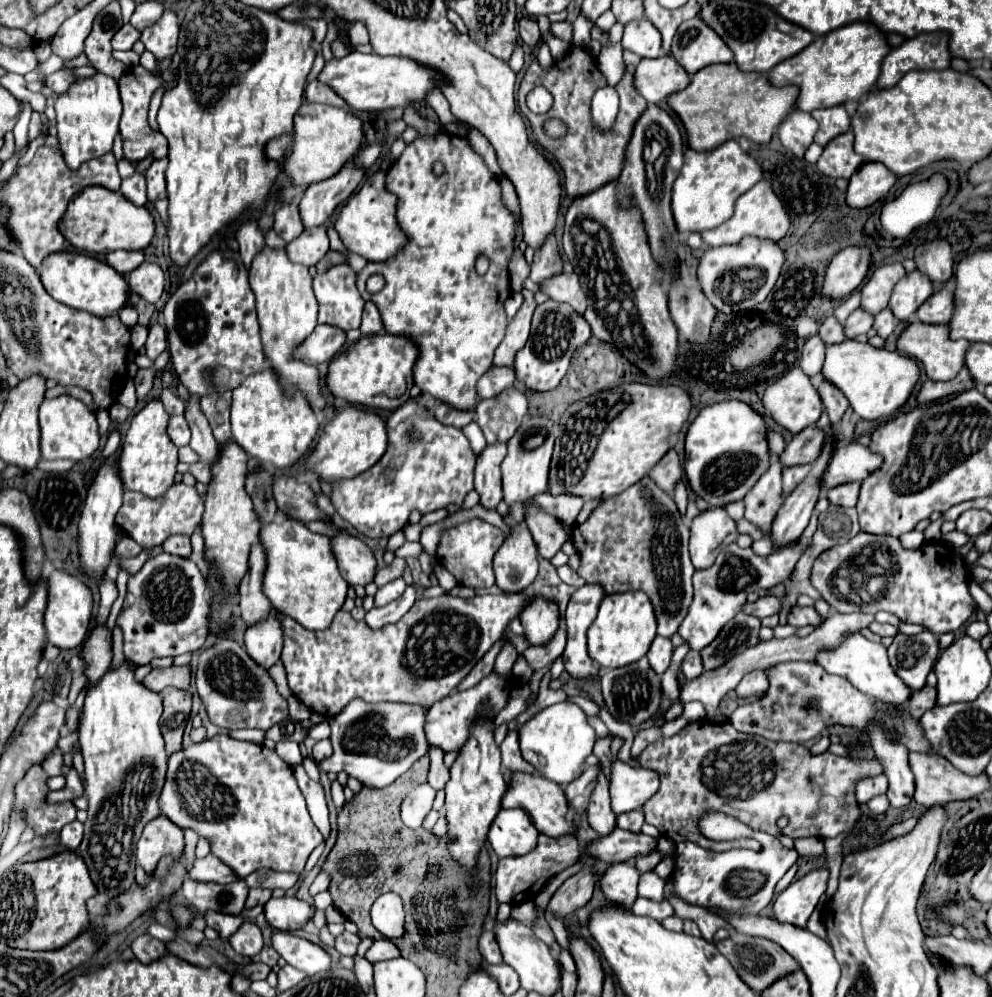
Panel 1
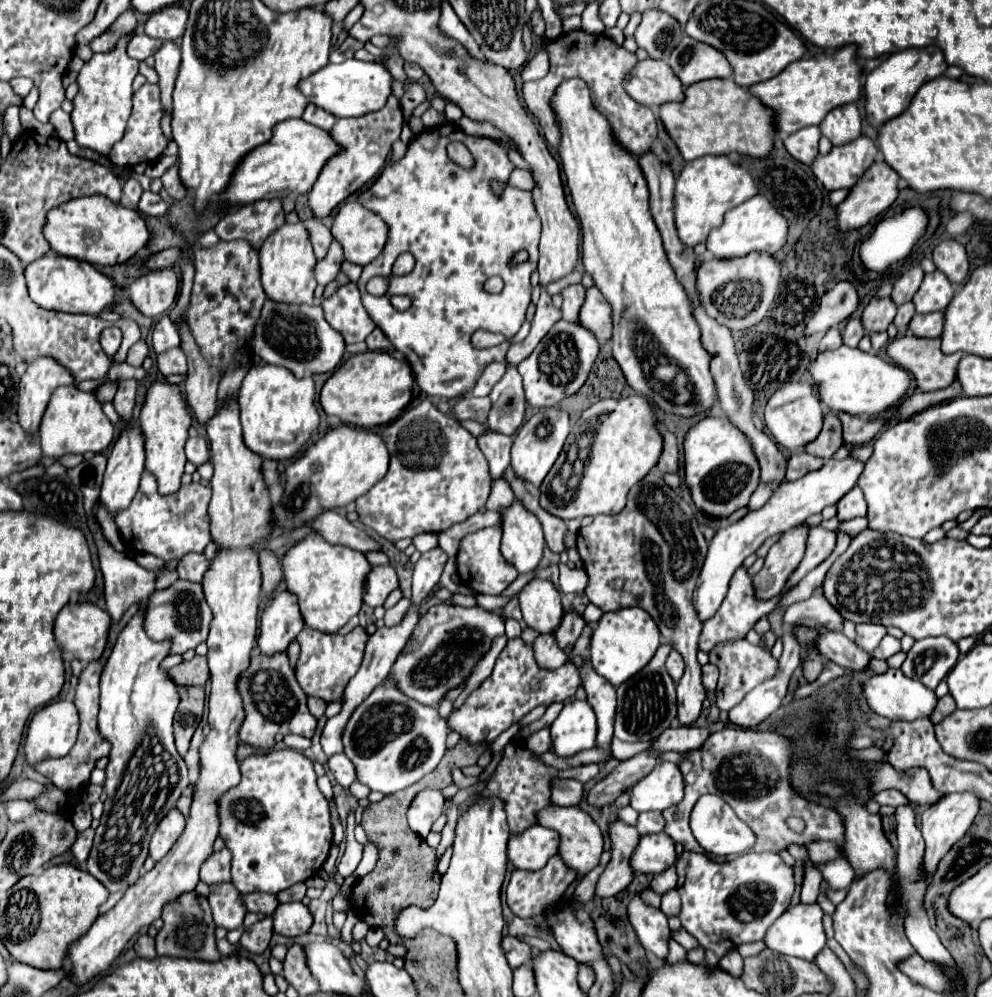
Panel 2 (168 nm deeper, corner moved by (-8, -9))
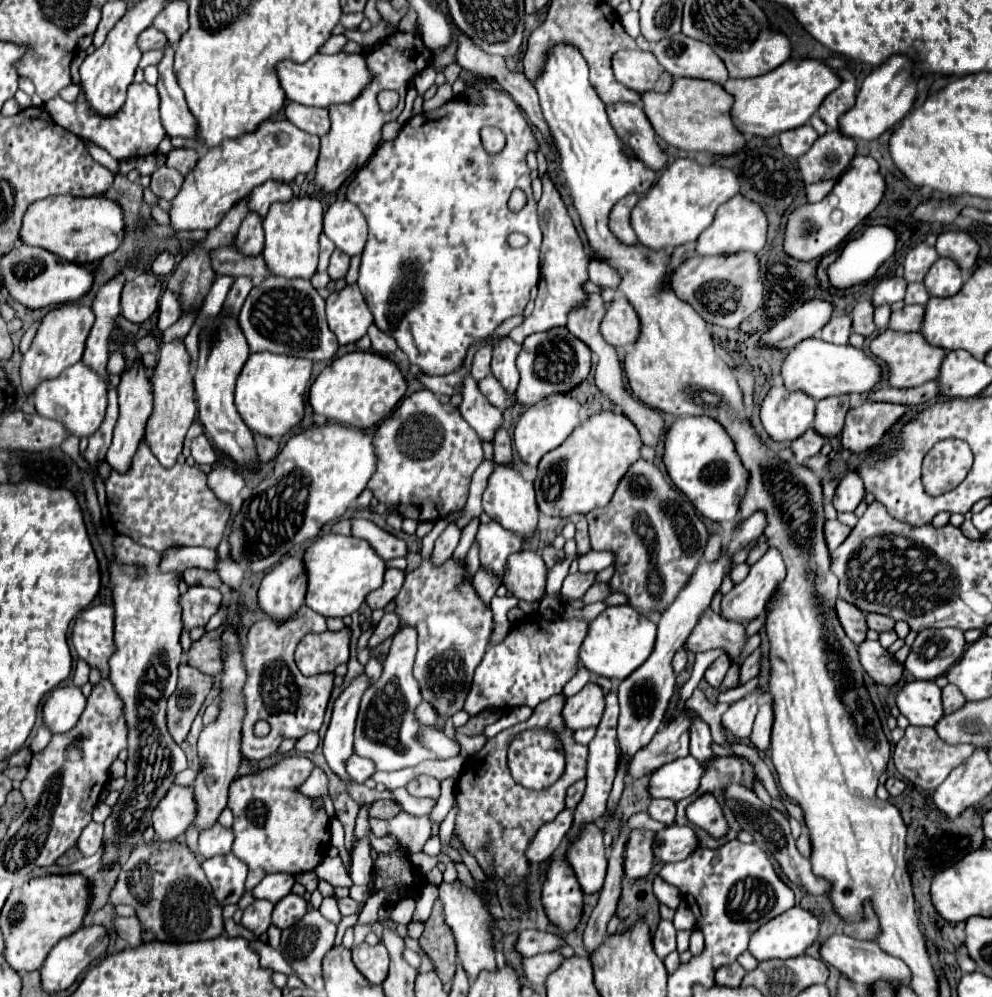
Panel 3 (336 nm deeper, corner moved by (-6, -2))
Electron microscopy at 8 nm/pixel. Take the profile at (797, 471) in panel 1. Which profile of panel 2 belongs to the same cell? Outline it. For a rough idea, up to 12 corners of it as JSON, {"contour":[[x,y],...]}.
{"contour":[[806,451],[794,453],[788,461],[786,481],[796,481],[808,471],[818,471],[822,459]]}

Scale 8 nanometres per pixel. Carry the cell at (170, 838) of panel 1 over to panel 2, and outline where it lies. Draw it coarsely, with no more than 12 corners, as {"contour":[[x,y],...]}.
{"contour":[[172,809],[150,841],[150,857],[160,861],[184,833],[184,815]]}

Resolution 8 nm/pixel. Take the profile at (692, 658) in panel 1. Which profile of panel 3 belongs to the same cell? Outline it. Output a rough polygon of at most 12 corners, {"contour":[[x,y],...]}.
{"contour":[[720,658],[706,670],[706,682],[718,690],[730,658]]}

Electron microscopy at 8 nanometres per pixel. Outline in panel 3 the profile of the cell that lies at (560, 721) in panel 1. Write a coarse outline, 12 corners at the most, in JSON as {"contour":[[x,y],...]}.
{"contour":[[592,680],[568,698],[562,712],[568,728],[598,726],[604,690]]}

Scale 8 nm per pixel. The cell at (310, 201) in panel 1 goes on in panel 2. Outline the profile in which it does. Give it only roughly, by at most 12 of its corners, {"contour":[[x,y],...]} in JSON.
{"contour":[[394,95],[386,107],[338,119],[344,147],[308,193],[328,217],[386,165],[404,125]]}

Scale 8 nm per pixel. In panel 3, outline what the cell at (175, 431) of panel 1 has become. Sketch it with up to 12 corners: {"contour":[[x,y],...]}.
{"contour":[[204,434],[194,438],[196,464],[216,464],[218,452]]}

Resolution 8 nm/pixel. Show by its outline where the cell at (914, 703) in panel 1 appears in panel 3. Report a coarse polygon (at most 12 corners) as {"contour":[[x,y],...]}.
{"contour":[[942,688],[944,714],[956,712],[966,704],[958,688]]}

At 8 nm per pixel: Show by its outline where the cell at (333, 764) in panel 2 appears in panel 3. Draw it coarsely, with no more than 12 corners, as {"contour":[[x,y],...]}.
{"contour":[[352,754],[348,774],[362,784],[376,774],[372,760]]}

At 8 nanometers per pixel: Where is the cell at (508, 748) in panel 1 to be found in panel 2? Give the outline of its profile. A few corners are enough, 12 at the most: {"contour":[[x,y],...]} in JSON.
{"contour":[[552,779],[556,805],[578,805],[582,783],[572,779]]}

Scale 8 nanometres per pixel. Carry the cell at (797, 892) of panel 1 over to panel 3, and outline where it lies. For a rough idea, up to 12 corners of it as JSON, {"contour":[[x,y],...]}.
{"contour":[[800,906],[750,938],[758,962],[792,958],[816,942],[820,922]]}

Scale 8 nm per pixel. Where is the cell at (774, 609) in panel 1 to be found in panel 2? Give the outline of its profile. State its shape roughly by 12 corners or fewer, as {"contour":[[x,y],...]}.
{"contour":[[820,593],[792,603],[782,621],[842,629],[840,613]]}

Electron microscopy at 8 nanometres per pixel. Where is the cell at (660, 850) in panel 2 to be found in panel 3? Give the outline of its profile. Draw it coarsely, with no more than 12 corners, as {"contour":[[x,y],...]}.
{"contour":[[690,826],[662,830],[654,848],[658,862],[678,862],[698,848]]}

